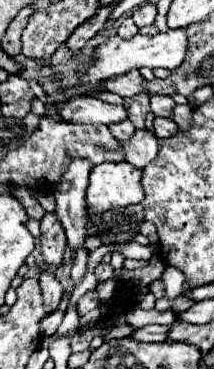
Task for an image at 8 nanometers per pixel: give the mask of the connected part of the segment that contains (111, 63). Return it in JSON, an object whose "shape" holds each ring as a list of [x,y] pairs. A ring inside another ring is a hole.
{"shape":[[[176,29],[176,31],[166,31],[166,33],[158,33],[158,35],[136,35],[132,39],[120,39],[118,35],[110,37],[104,45],[100,45],[94,53],[94,59],[90,59],[90,67],[84,71],[82,75],[82,83],[74,89],[70,89],[72,93],[86,93],[96,89],[102,81],[122,75],[130,69],[140,69],[140,67],[164,67],[164,69],[176,69],[180,67],[180,63],[184,61],[188,49],[188,35],[186,29]]]}

